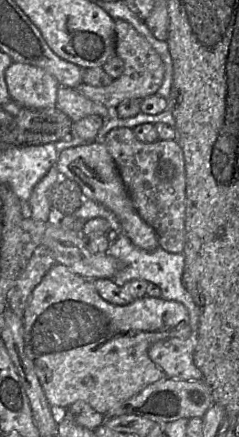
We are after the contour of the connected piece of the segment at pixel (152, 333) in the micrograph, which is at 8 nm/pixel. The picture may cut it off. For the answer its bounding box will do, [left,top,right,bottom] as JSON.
[23,263,193,415]

